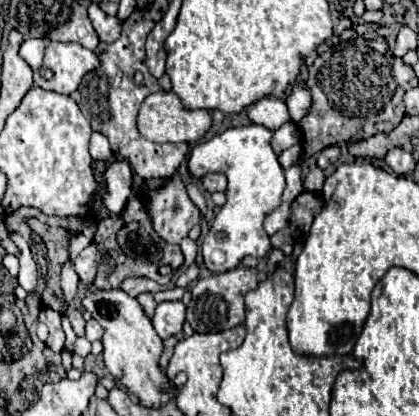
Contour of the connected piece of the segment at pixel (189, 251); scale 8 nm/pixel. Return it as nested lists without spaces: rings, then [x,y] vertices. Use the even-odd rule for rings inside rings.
[[[185,238],[183,242],[181,242],[181,250],[183,250],[183,256],[185,256],[185,262],[183,262],[183,272],[195,262],[195,256],[197,256],[197,244],[193,242],[193,240],[189,240],[189,238]]]

